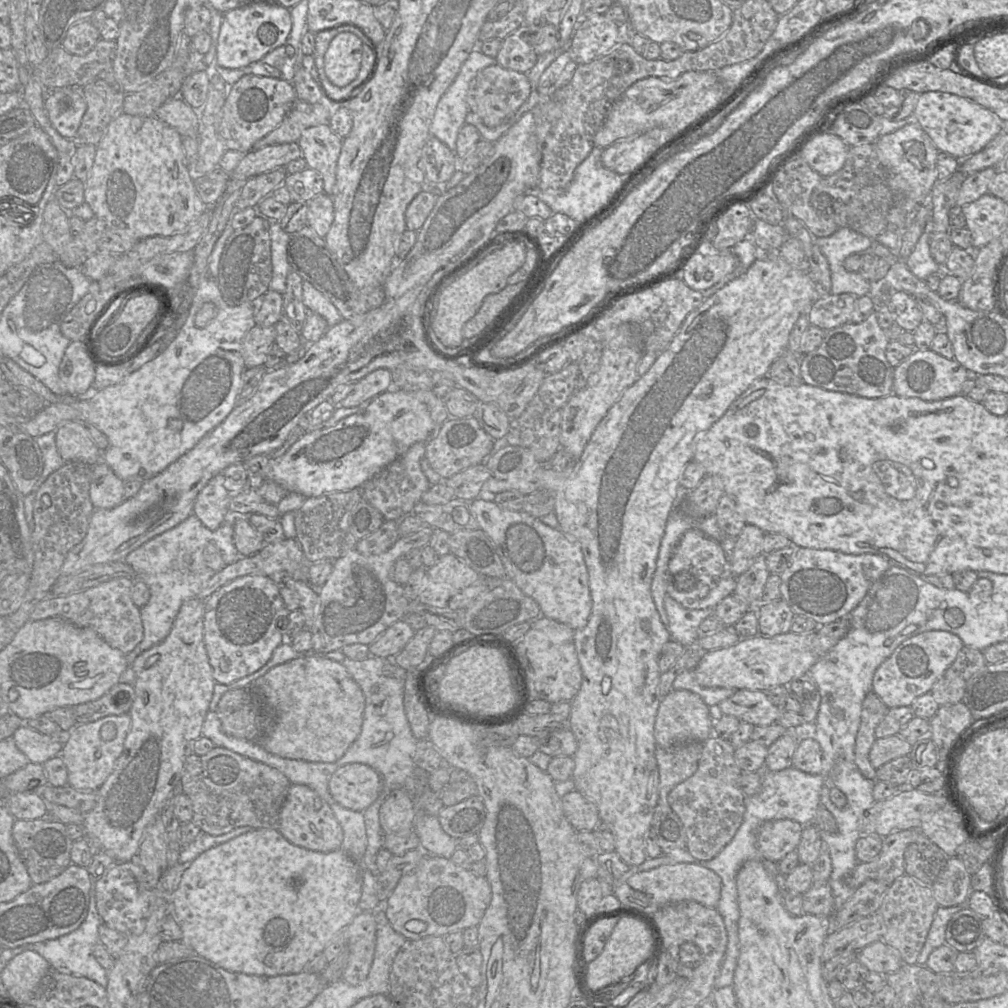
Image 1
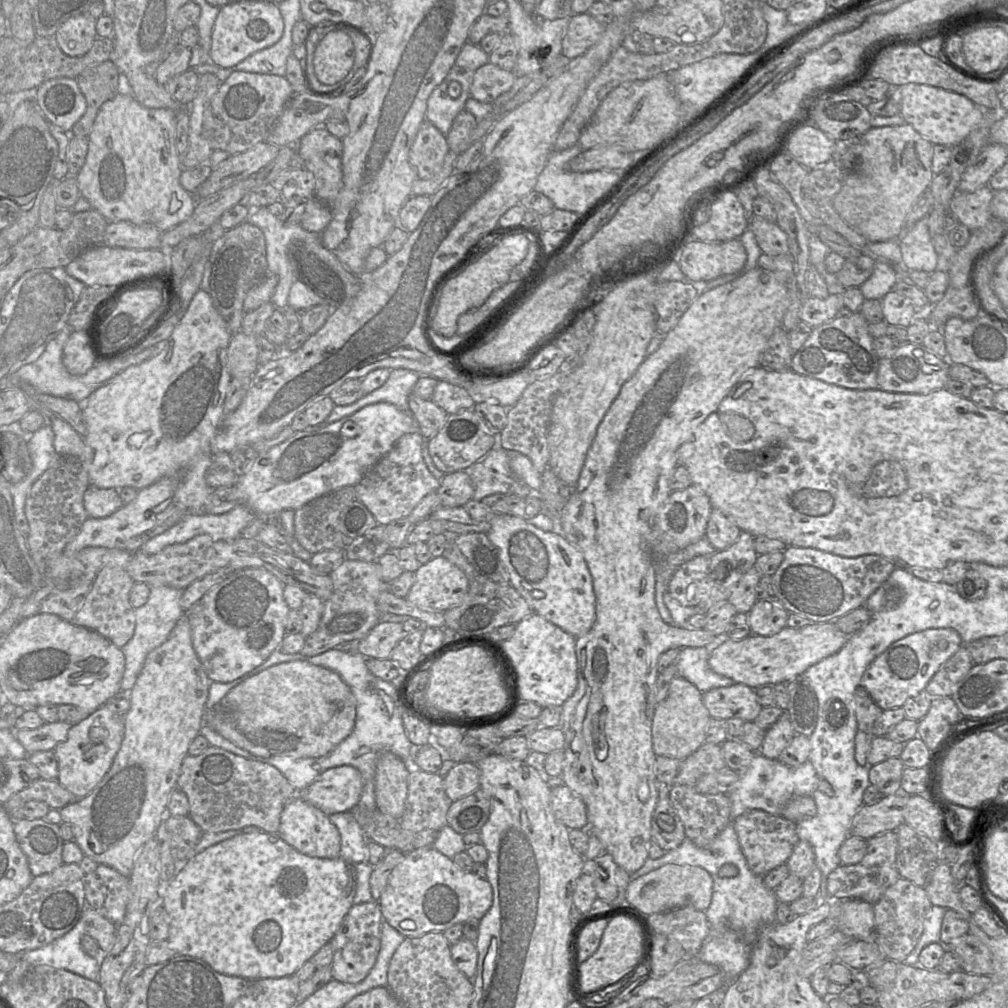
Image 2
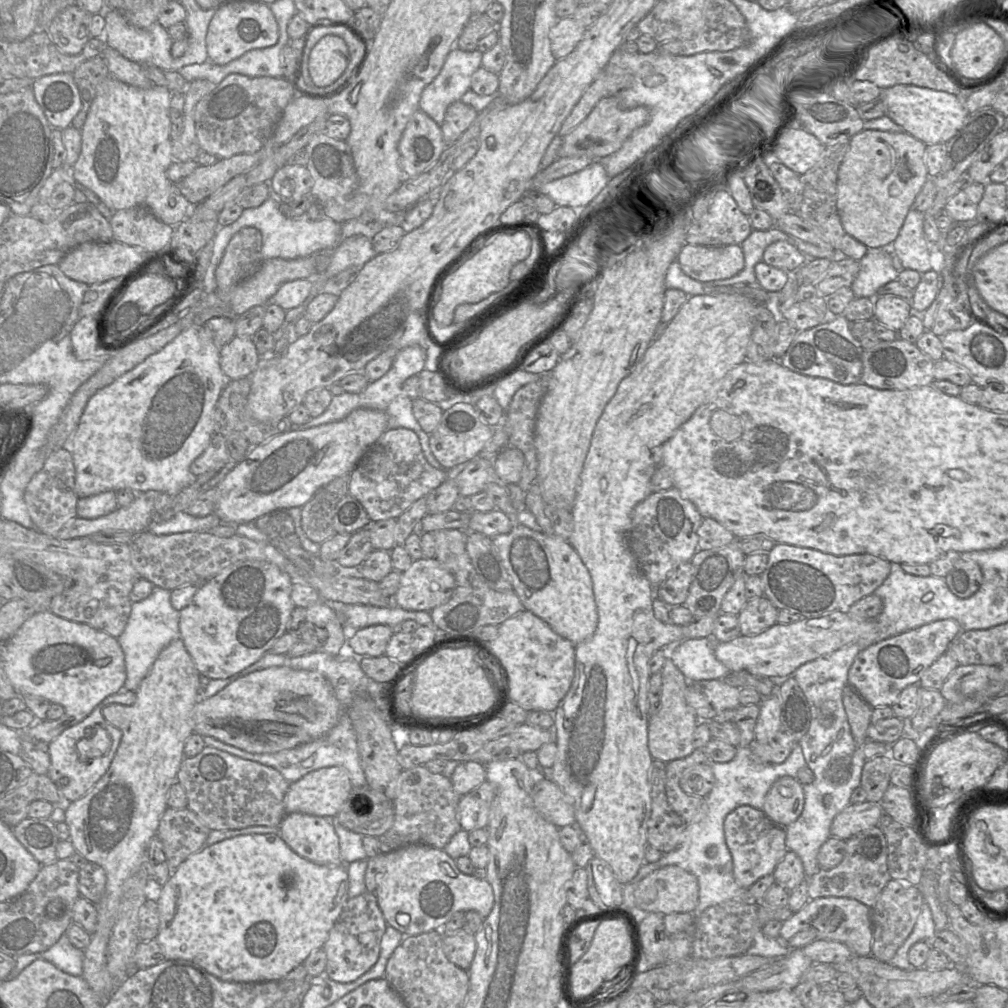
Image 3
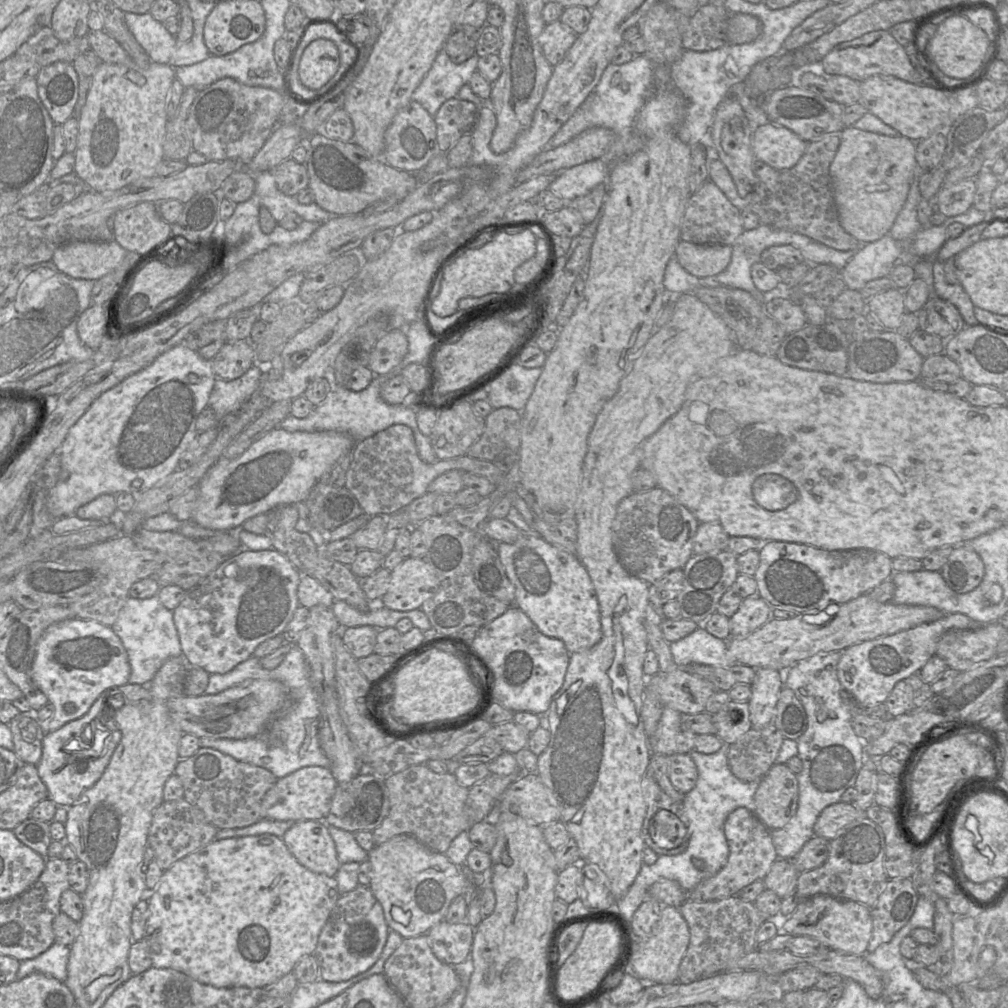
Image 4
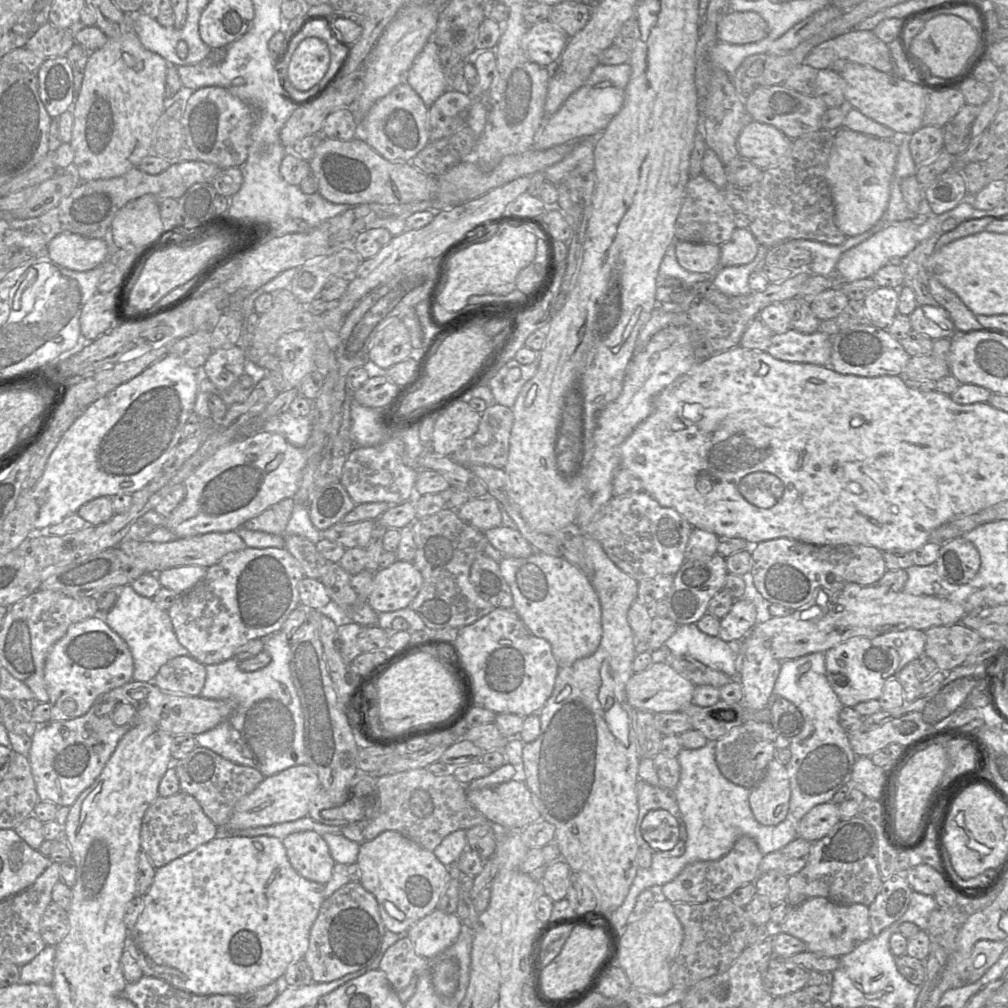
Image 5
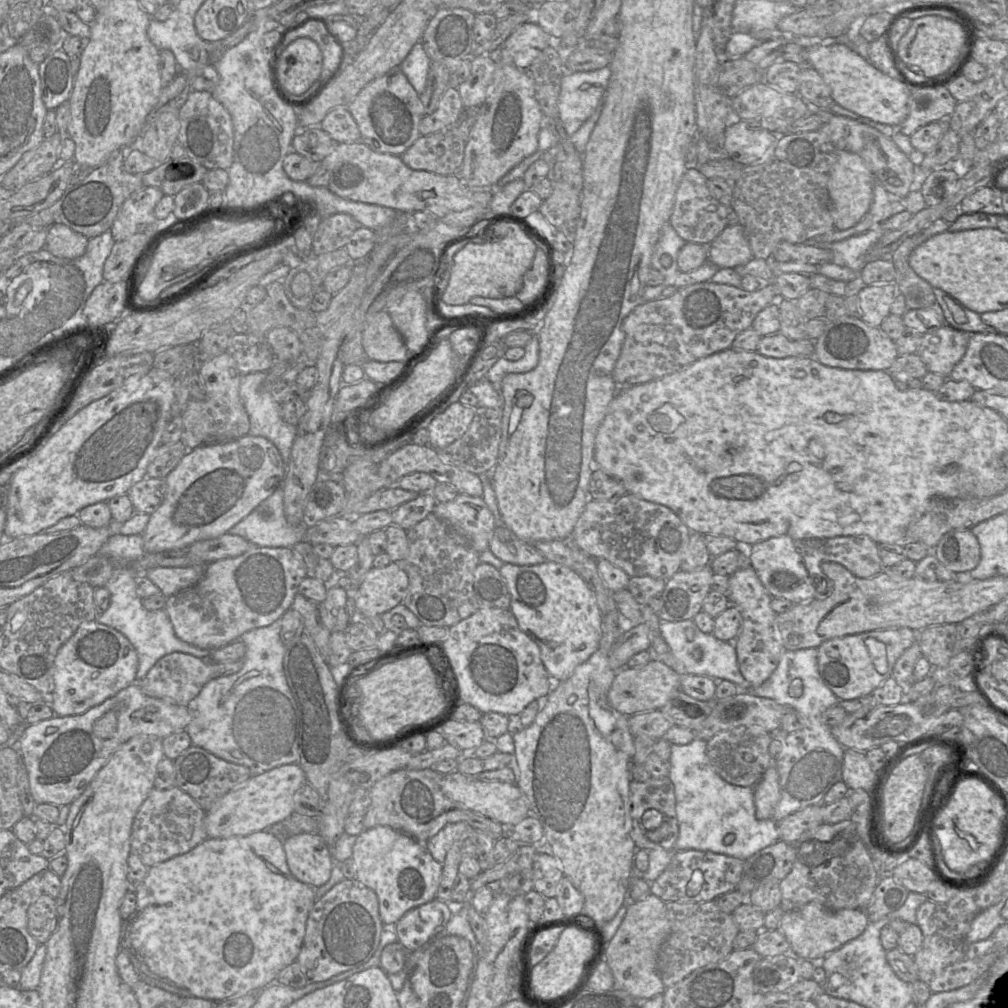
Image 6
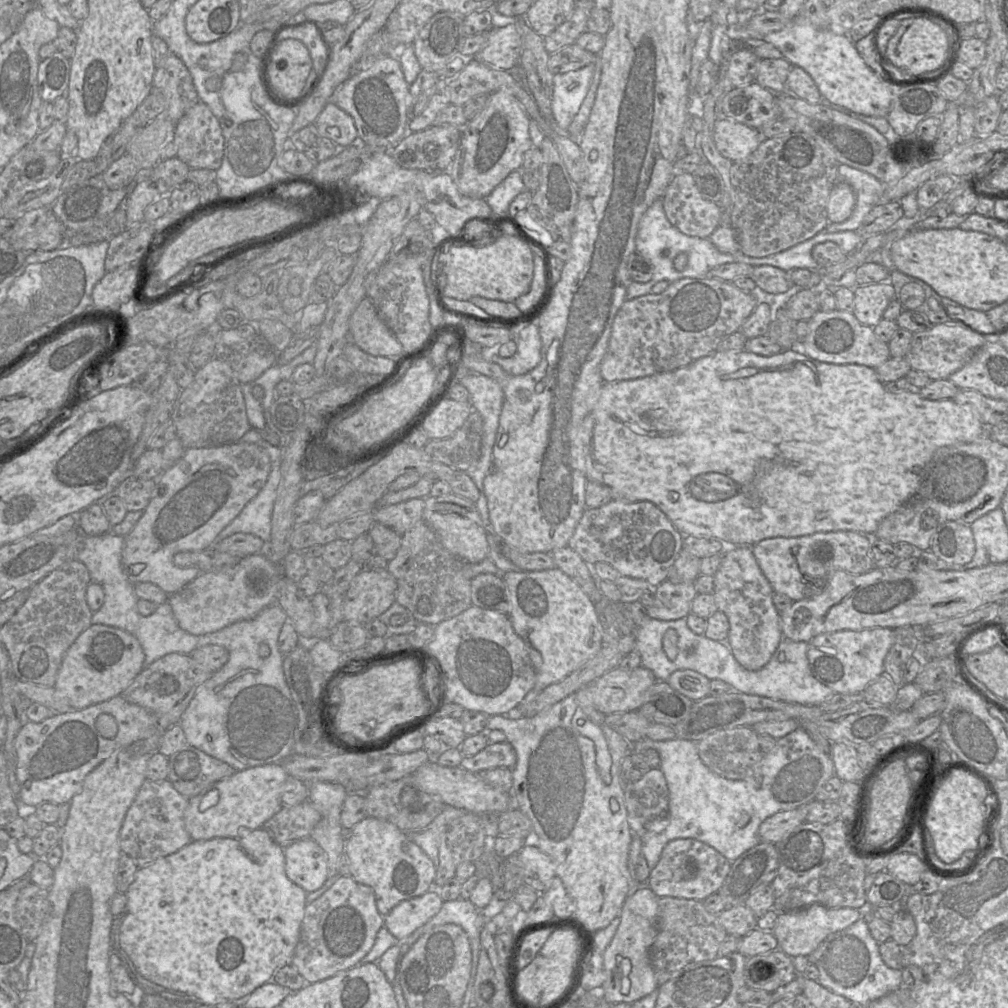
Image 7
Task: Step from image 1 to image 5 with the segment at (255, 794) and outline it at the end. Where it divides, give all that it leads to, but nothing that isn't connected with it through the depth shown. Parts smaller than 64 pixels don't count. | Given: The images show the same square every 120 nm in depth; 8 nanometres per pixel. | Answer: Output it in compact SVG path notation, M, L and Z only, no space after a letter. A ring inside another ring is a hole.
M198 745L185 758L175 761L174 767L178 775L180 791L192 795L206 816L219 829L229 822L236 804L265 778L253 767L233 763L214 751Z

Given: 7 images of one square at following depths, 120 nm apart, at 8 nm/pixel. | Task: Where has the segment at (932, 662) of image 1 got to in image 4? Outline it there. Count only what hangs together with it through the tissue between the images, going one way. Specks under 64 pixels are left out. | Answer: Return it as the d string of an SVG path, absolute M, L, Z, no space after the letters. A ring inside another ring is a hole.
M962 613L918 625L898 633L854 644L841 652L837 675L842 688L862 708L884 703L896 683L917 674L927 661L936 655L940 637L950 630L976 629L981 625Z

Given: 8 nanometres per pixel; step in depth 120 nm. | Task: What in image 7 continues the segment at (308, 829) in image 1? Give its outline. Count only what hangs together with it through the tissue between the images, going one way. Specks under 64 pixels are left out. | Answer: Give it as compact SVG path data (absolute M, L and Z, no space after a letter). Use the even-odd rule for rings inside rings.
M311 837L285 847L284 856L287 877L306 893L318 890L327 880L326 853Z

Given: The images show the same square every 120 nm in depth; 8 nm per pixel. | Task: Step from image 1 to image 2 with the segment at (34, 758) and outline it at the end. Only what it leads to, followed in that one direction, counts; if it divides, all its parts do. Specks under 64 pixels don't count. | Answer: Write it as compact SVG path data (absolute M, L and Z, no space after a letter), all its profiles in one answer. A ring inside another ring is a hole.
M61 721L44 723L36 729L23 729L14 731L18 741L28 754L37 751L54 750L54 748L67 738L69 729L75 724Z

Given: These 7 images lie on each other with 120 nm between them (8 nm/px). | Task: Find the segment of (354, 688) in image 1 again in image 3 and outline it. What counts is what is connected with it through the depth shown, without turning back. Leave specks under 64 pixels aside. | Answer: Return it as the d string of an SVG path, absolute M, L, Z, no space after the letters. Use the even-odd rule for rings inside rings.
M269 667L232 682L210 698L200 698L192 711L192 729L250 753L276 753L314 741L338 722L342 706L328 680L314 671Z

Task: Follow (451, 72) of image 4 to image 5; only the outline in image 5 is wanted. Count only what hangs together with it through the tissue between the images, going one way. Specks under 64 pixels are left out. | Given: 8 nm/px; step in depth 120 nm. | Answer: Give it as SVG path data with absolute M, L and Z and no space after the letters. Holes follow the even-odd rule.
M429 40L406 76L406 82L428 108L449 88L449 78L440 63L439 49L439 45Z

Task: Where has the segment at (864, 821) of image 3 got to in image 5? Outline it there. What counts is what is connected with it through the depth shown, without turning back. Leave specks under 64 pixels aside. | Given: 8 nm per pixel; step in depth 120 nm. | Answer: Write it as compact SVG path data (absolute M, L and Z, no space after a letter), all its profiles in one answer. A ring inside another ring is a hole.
M832 802L816 805L800 820L799 838L815 842L825 837L841 820L838 805Z

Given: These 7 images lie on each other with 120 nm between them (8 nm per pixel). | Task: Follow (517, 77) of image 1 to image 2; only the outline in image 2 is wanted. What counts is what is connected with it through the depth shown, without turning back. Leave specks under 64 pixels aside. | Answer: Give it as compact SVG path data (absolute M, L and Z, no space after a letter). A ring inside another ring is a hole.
M487 63L476 70L470 87L470 97L482 103L493 103L511 89L515 78L513 71Z

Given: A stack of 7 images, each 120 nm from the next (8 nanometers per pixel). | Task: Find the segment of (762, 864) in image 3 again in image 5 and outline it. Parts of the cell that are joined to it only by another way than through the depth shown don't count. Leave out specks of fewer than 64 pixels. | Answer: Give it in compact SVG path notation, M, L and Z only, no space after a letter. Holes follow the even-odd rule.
M742 836L722 858L715 861L697 861L685 866L675 879L658 889L658 894L672 904L704 903L708 900L728 898L736 889L755 882L763 856L752 838Z

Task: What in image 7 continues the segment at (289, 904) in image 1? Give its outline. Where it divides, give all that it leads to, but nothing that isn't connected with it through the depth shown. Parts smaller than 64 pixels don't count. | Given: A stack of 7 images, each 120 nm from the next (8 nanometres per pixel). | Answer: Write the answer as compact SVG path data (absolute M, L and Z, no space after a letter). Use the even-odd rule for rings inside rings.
M262 828L255 829L255 830L241 830L234 837L213 838L208 840L191 841L189 844L187 844L179 851L173 854L170 854L168 856L159 858L152 863L149 863L147 865L144 865L138 868L135 874L135 879L126 892L127 905L125 907L125 910L120 915L115 916L113 920L112 931L111 931L112 952L116 953L121 958L126 968L128 969L131 977L143 989L144 995L155 994L155 995L160 995L169 1000L174 1000L176 1002L196 1002L196 1003L202 1003L202 1004L215 1004L215 1003L236 1000L244 996L249 996L249 994L251 994L251 992L253 992L256 988L258 988L259 986L263 985L266 982L271 981L273 975L276 973L278 969L291 963L292 957L294 955L295 947L299 940L300 927L301 927L301 923L304 917L304 911L306 907L306 900L305 900L306 895L307 893L301 887L299 887L291 880L289 880L289 878L285 873L284 848L281 847L279 844L277 844L270 837L270 835Z

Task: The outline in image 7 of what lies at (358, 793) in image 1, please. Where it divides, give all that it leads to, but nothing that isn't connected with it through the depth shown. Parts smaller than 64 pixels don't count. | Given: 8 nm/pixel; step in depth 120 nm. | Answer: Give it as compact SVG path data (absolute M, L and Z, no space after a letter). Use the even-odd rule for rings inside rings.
M273 763L273 764L268 764L268 765L264 765L264 766L256 766L256 767L245 769L242 771L236 771L233 775L215 783L213 785L213 787L211 787L207 790L204 790L203 792L201 792L200 794L194 796L194 797L189 798L188 806L187 806L187 808L185 810L185 814L184 814L184 821L185 821L186 830L189 833L192 841L208 840L208 839L213 839L213 838L234 837L241 830L255 830L255 829L262 828L263 824L266 821L268 821L273 815L275 815L283 807L282 802L281 802L281 793L282 793L282 786L285 783L285 781L287 780L287 778L288 778L288 775L280 763ZM211 789L216 789L219 792L219 800L215 805L210 806L207 811L201 812L199 810L199 804L201 803L203 795L206 794L207 792L209 792Z

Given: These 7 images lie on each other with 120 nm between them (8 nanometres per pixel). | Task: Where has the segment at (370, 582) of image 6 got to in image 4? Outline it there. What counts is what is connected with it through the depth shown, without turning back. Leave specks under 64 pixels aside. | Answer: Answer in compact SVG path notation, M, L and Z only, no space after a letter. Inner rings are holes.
M405 558L393 571L391 571L391 580L386 594L378 603L374 605L383 605L395 611L410 611L421 608L422 604L430 599L438 590L439 578L435 569L423 558Z

